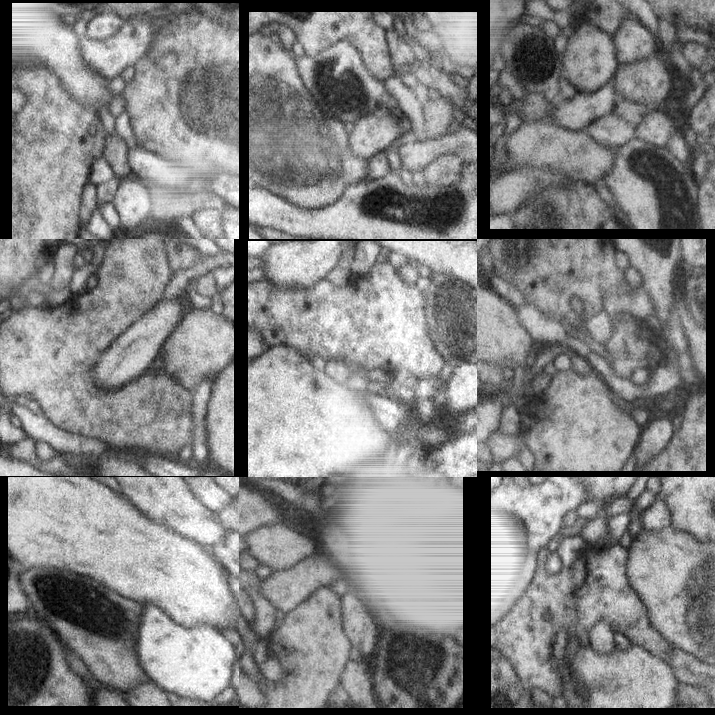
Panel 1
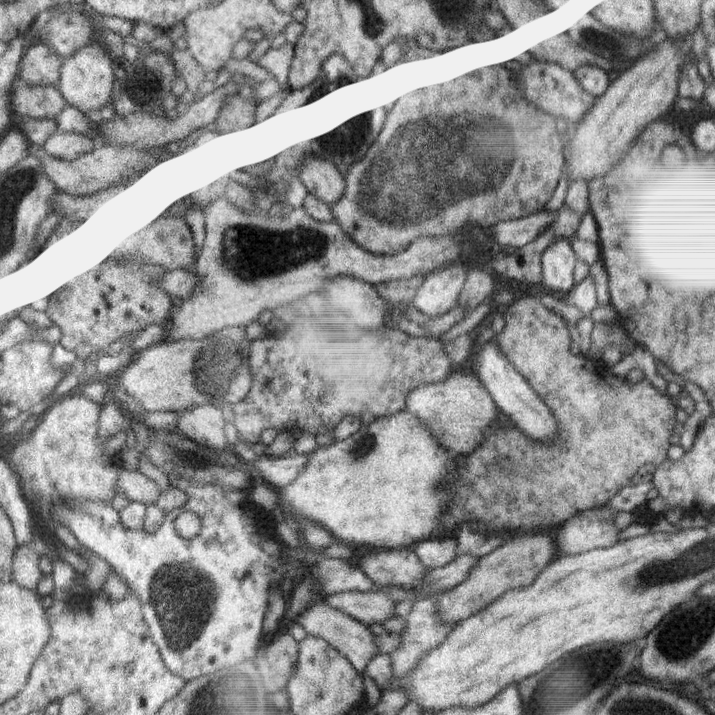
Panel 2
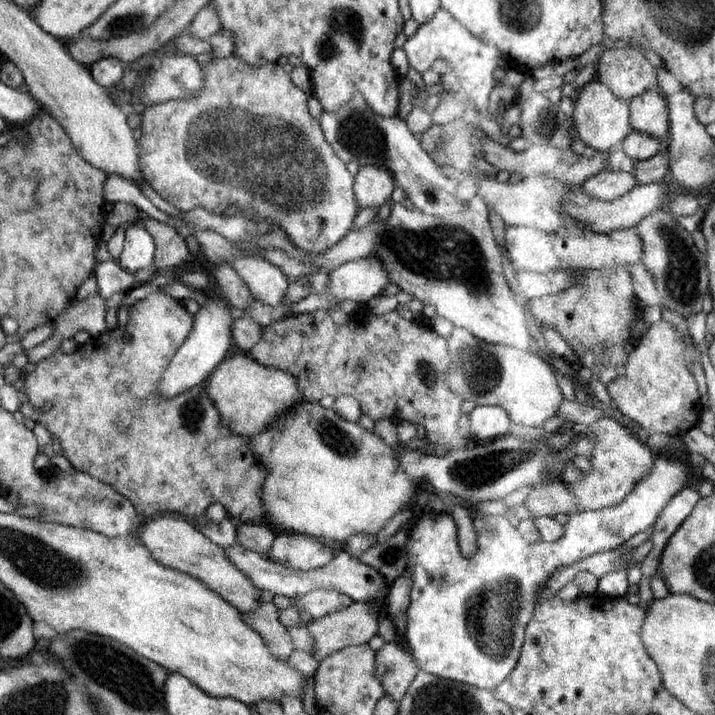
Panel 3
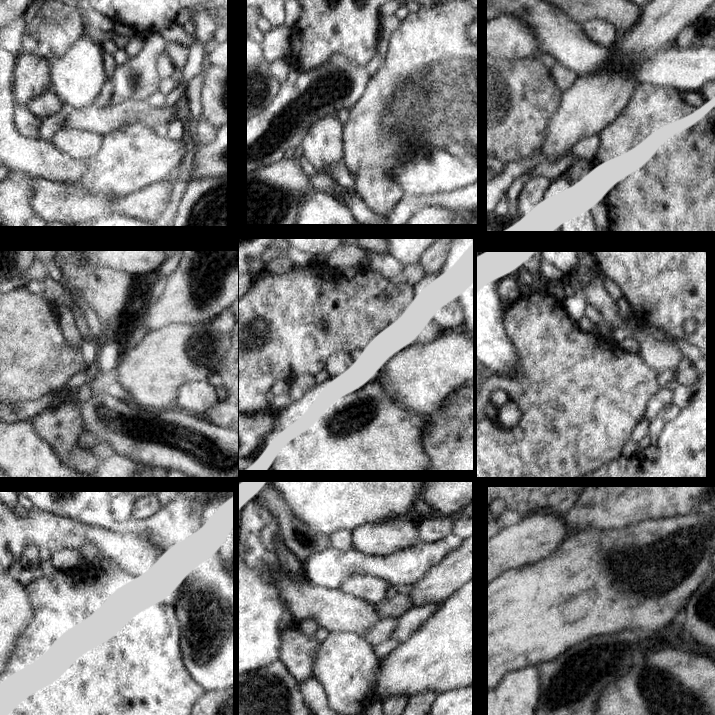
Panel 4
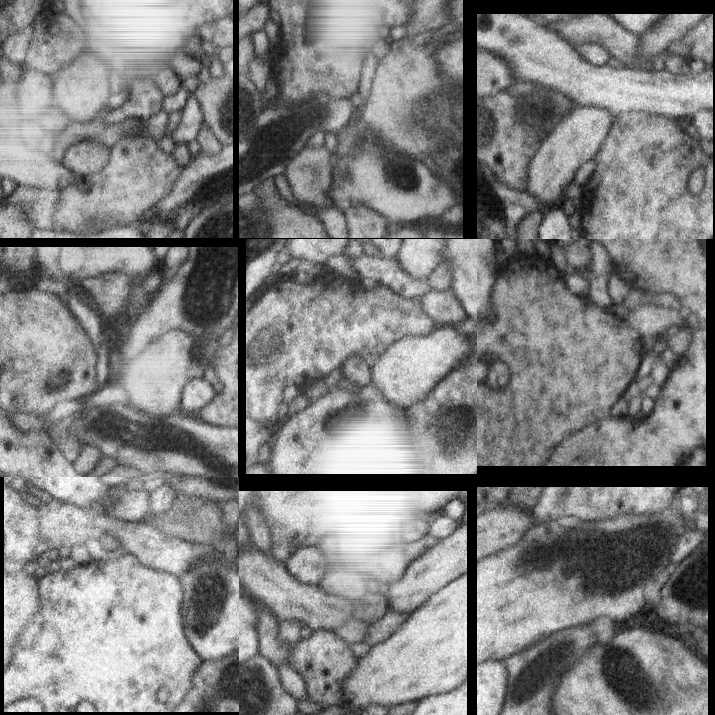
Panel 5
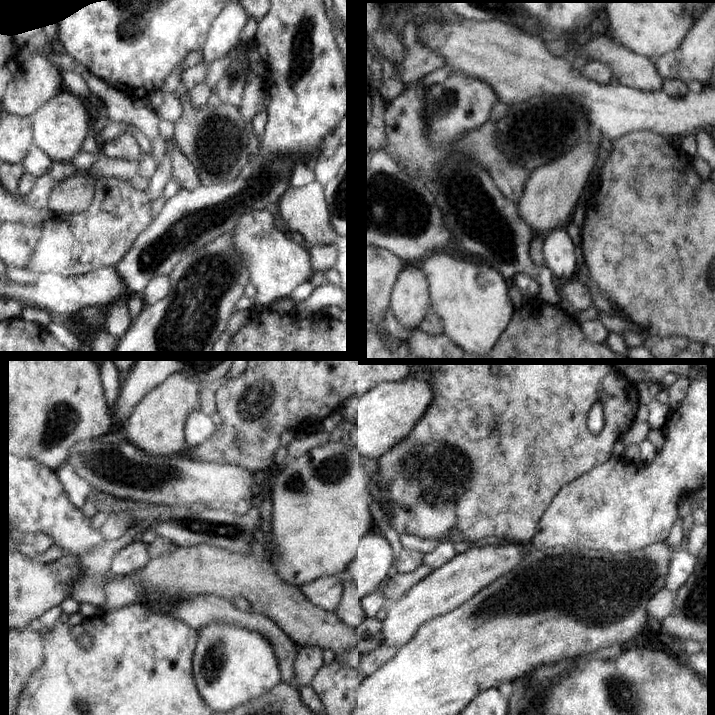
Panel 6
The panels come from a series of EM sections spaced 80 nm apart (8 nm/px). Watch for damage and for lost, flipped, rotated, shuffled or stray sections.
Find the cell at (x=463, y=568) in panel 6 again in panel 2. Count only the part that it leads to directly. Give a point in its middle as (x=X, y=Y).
(x=514, y=566)

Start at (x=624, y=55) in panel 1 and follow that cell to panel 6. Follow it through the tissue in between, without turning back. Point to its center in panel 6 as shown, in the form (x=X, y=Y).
(x=11, y=139)

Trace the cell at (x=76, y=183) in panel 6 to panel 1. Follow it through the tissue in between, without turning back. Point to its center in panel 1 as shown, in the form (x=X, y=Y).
(x=608, y=131)

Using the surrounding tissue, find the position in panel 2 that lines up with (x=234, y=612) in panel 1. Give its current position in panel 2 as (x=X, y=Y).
(x=437, y=684)

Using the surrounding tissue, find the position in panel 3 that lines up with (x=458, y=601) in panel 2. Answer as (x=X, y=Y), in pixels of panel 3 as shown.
(x=224, y=585)

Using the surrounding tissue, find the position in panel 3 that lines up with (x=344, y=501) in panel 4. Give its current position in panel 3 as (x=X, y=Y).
(x=353, y=516)

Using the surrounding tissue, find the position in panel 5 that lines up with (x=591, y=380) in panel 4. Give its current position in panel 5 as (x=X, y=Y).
(x=581, y=342)

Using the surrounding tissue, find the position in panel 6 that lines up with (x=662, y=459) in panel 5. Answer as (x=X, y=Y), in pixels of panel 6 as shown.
(x=663, y=504)

